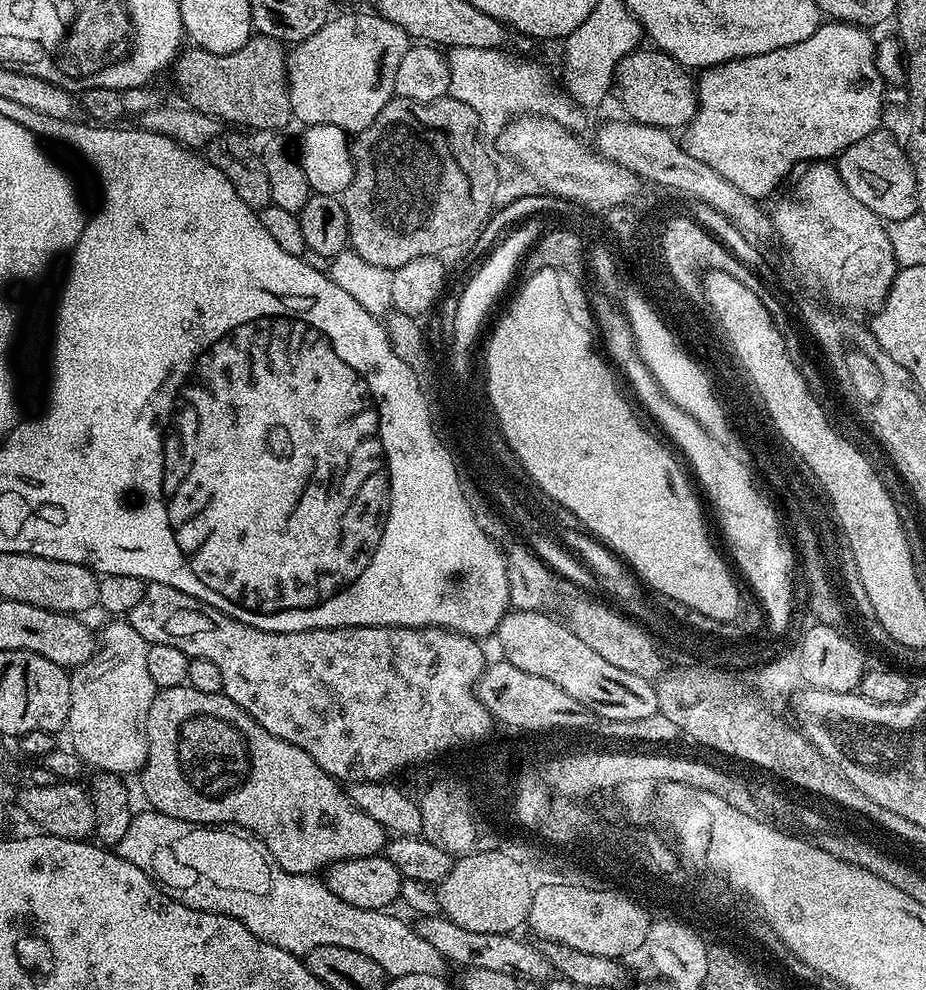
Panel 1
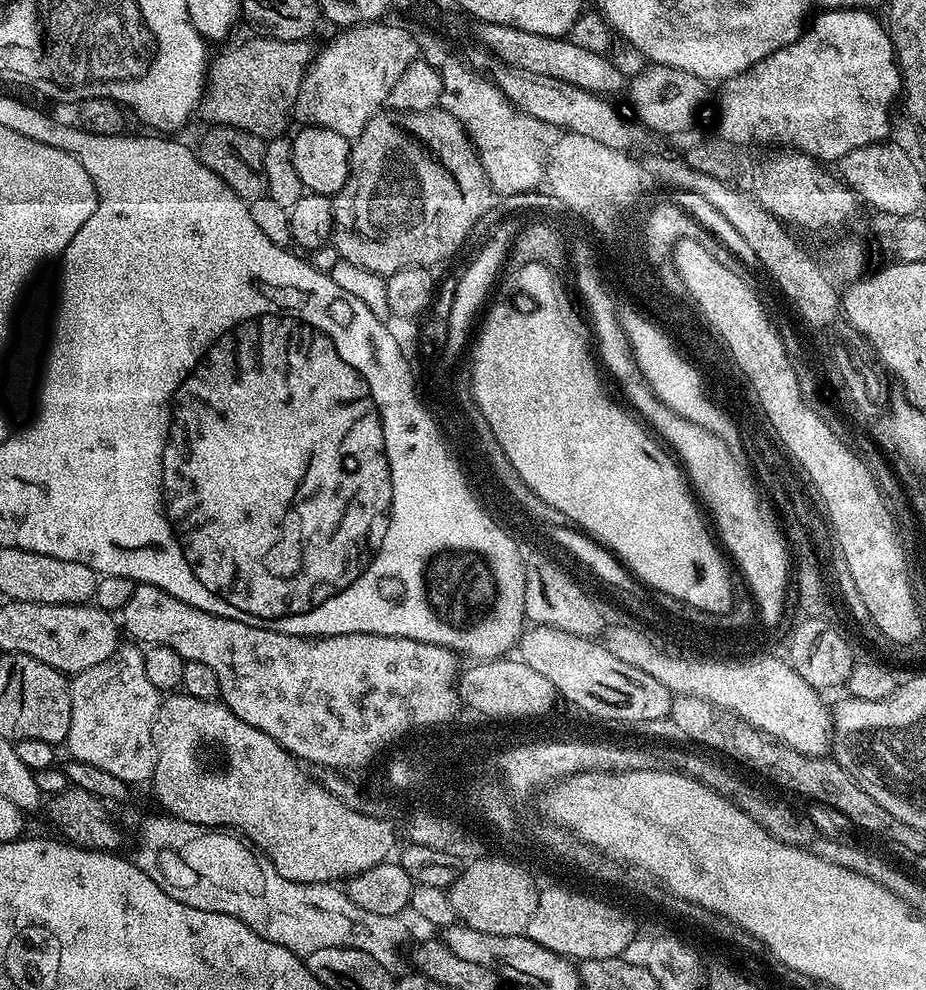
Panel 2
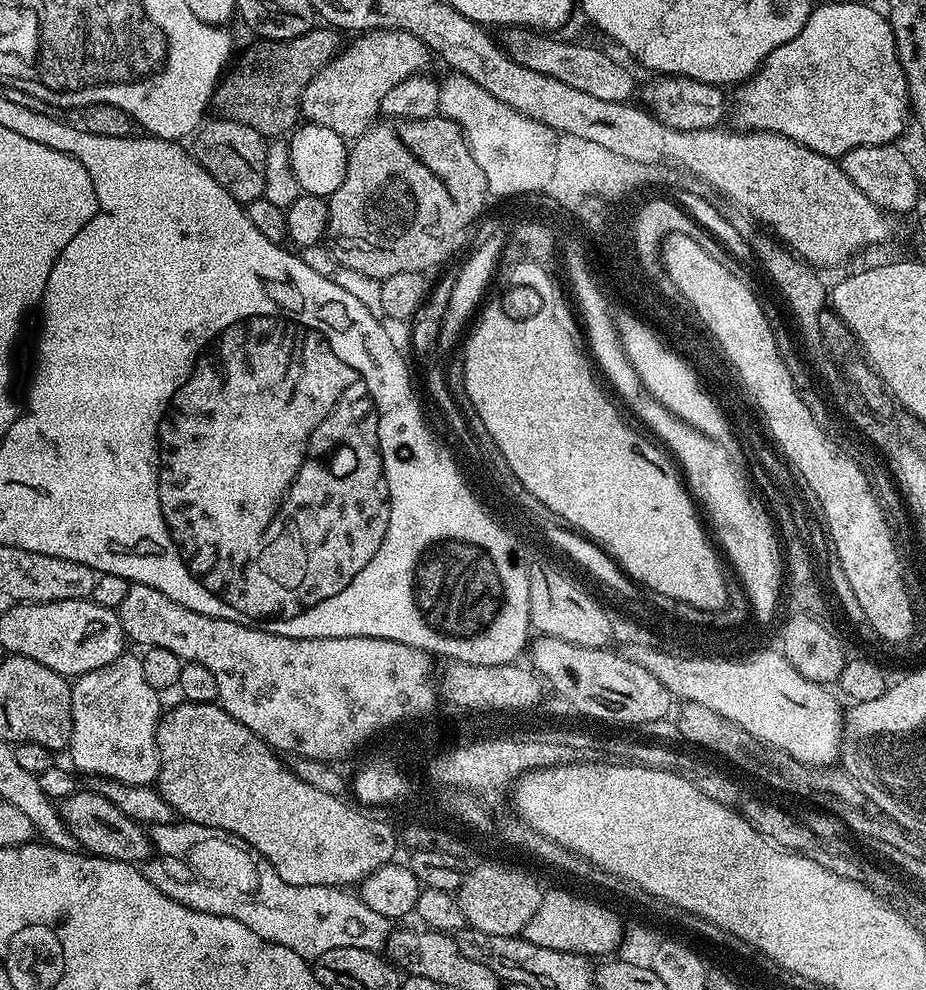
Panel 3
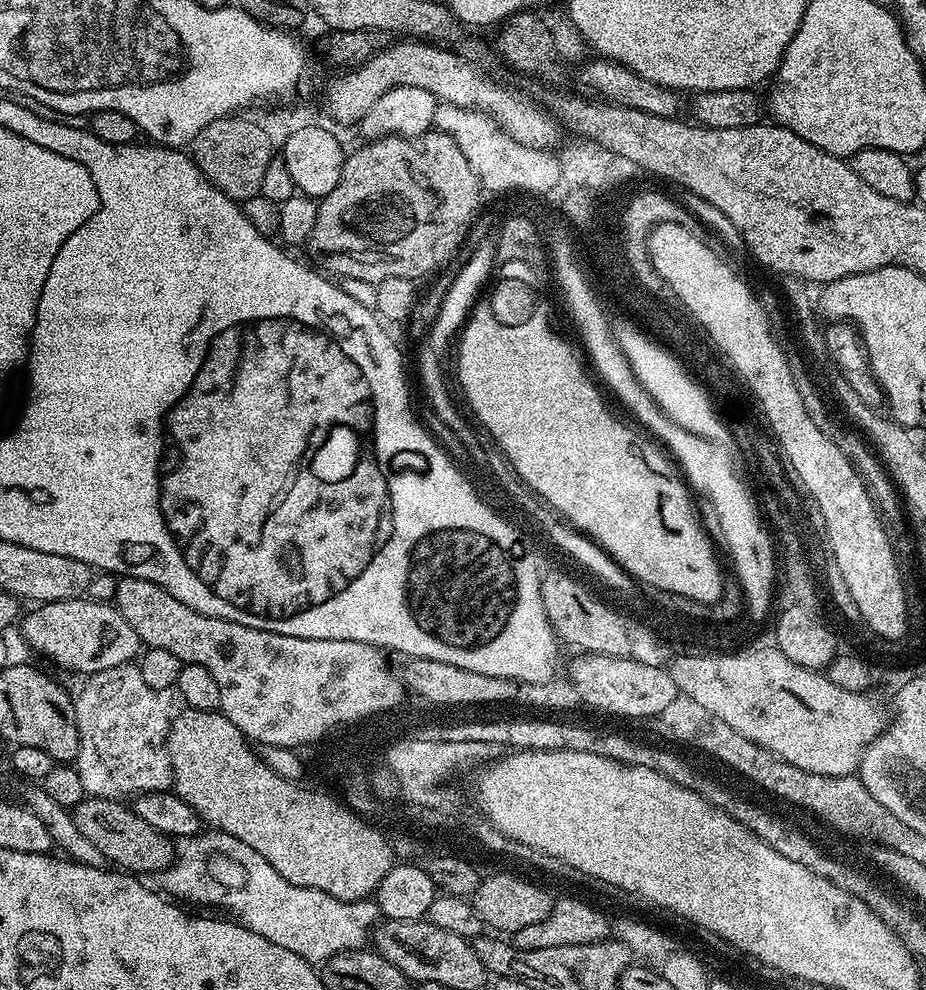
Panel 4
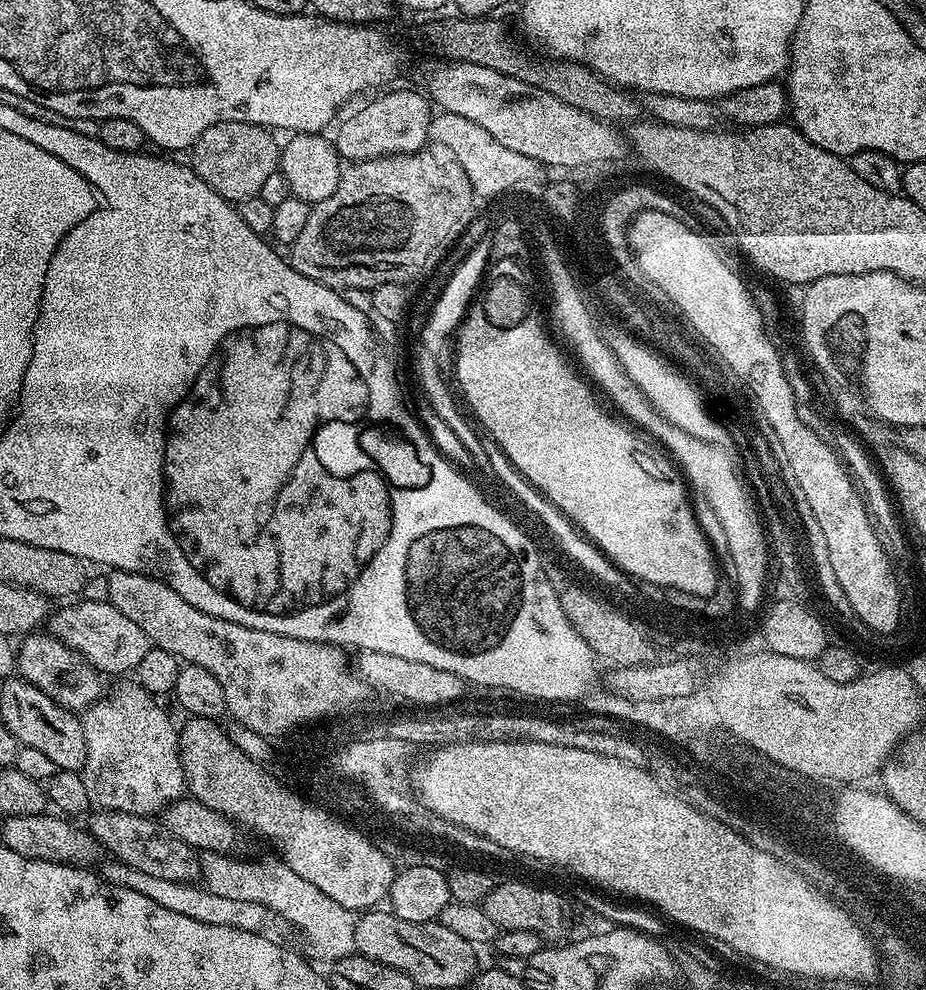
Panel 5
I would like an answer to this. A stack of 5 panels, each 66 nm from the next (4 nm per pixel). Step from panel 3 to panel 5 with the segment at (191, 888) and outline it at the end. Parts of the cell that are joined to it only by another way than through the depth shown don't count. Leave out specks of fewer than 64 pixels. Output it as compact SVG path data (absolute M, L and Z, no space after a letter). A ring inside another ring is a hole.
M205 852L200 856L200 875L203 887L225 898L235 898L241 902L256 902L278 914L293 929L304 935L308 943L307 955L313 961L335 962L356 952L354 930L357 913L346 906L338 906L318 890L306 878L298 878L283 862L263 864L260 860L239 860L236 854L226 852Z

